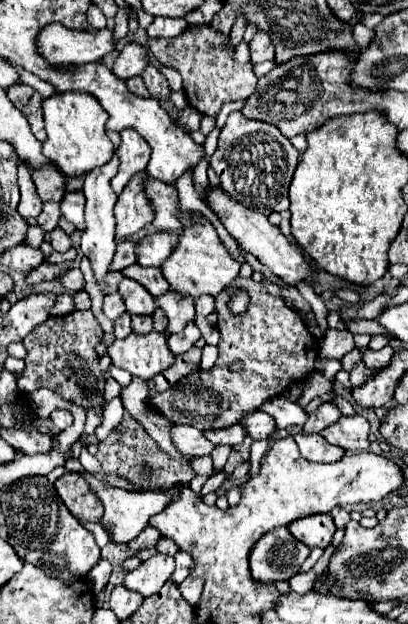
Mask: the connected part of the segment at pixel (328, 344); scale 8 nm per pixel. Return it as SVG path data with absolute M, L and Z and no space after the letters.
M328 330L320 344L320 356L340 360L344 354L354 350L354 338L348 330Z

